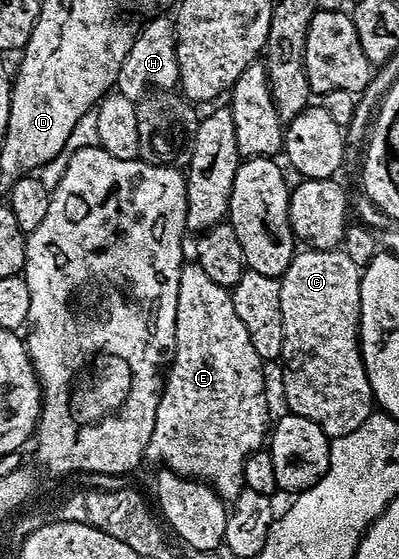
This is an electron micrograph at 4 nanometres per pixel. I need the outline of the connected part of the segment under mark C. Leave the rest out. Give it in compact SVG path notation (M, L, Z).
M299 250L279 285L285 330L283 396L288 409L317 422L329 438L357 430L373 411L369 378L359 353L360 268L341 250Z

